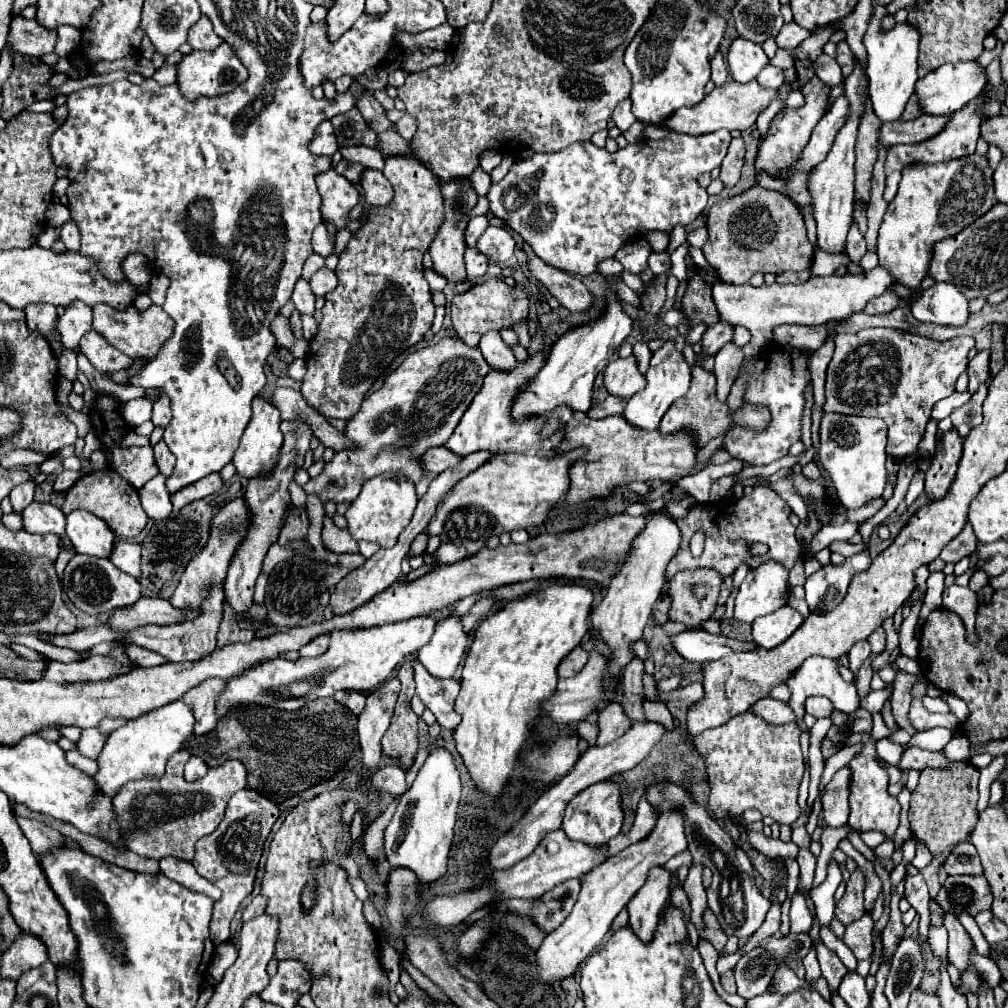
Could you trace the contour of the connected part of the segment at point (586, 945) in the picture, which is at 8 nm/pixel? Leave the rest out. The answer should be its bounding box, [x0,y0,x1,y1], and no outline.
[536,807,686,983]

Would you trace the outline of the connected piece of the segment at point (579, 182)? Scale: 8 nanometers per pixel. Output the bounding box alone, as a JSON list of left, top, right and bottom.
[490,131,730,275]

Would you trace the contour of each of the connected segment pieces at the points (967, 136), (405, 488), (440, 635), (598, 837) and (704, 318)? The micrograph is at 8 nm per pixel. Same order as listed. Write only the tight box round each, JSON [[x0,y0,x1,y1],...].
[[883,95,982,203],[346,473,416,549],[418,615,468,679],[562,781,622,849],[682,255,718,325]]

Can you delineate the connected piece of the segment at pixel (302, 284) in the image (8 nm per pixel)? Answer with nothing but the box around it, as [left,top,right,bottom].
[292,279,314,315]

